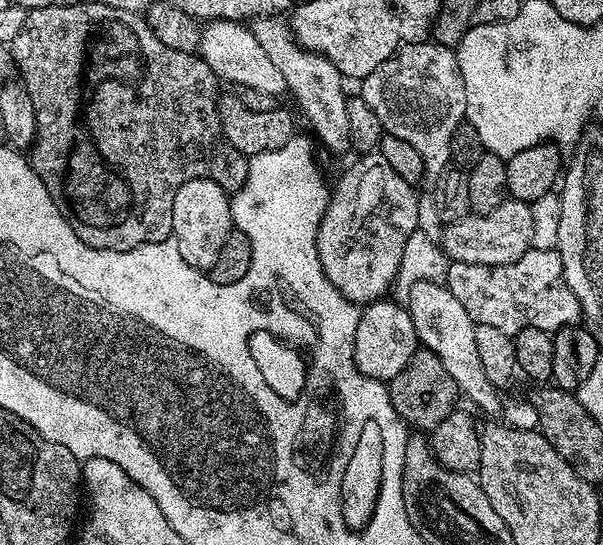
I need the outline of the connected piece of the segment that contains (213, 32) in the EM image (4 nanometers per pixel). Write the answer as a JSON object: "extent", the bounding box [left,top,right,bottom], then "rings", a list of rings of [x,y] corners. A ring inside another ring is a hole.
{"extent":[199,21,286,96],"rings":[[[210,21],[202,29],[199,56],[213,69],[222,83],[234,82],[234,87],[255,88],[255,92],[265,92],[281,96],[286,93],[283,72],[271,64],[267,52],[263,52],[259,40],[255,40],[252,29],[240,21]]]}

